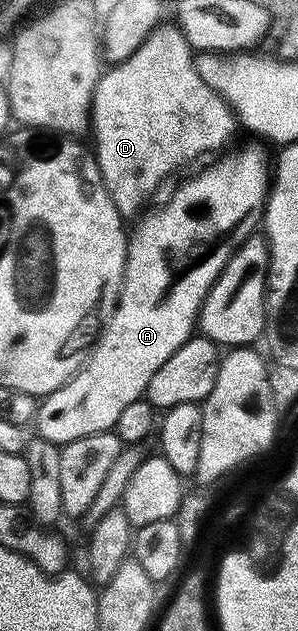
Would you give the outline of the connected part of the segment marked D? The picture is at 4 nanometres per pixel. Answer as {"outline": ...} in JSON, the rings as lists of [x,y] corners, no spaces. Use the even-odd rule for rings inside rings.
{"outline":[[[173,25],[158,26],[131,57],[110,66],[93,94],[91,136],[97,146],[97,168],[123,217],[140,216],[157,186],[180,167],[212,151],[224,152],[233,139],[233,127],[233,112],[202,82],[194,52]]]}

